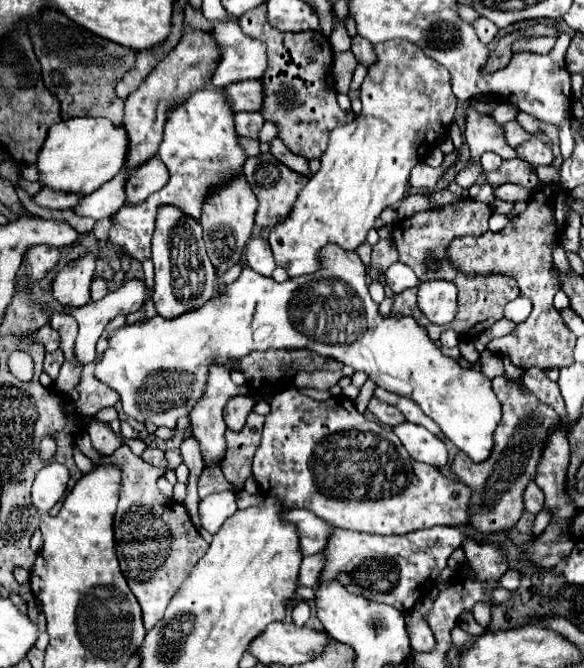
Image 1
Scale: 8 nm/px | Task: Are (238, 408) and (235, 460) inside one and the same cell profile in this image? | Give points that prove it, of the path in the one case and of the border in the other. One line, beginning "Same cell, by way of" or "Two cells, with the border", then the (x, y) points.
Two cells, with the border (228, 429), (232, 430), (233, 432), (240, 432), (240, 429), (243, 429), (245, 427), (249, 414), (252, 413)

